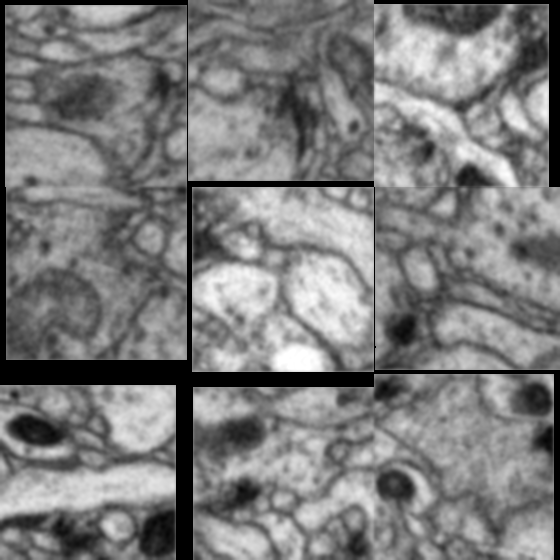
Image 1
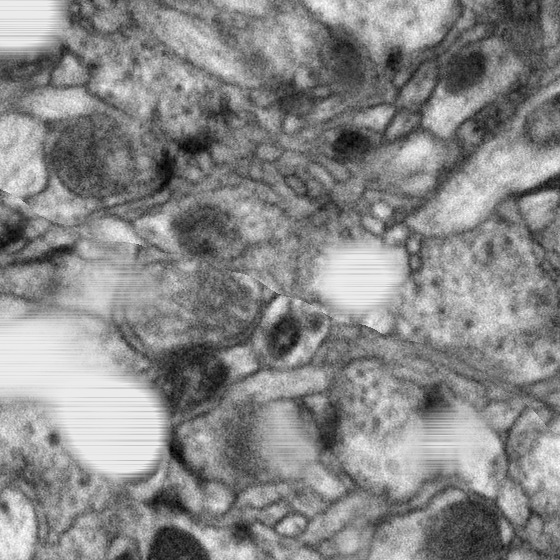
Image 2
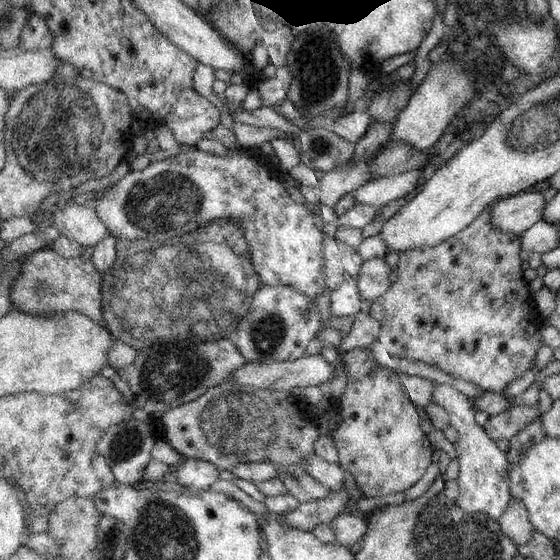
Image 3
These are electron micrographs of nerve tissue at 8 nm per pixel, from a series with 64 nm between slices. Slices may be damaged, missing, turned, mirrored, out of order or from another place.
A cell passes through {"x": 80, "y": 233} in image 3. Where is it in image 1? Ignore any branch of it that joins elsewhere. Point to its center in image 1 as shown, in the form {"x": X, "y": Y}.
{"x": 107, "y": 43}

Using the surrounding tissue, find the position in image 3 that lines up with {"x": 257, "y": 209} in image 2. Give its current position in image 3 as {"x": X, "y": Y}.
{"x": 212, "y": 180}

